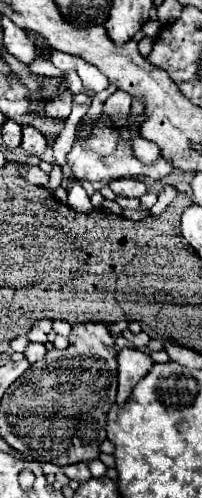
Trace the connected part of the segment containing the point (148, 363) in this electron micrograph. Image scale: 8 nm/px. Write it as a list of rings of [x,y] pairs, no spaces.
[[[122,348],[118,352],[118,404],[128,400],[132,388],[152,368],[152,358],[136,348]]]

